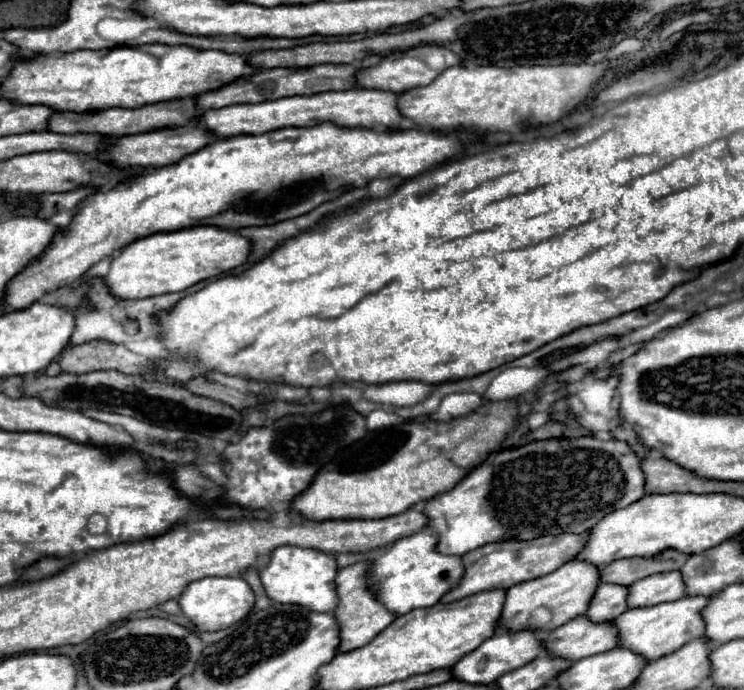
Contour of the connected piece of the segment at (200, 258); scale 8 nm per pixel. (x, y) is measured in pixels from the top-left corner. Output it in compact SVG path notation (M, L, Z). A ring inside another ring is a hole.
M196 225L168 233L154 233L146 239L130 243L118 257L112 259L106 283L120 299L144 299L162 293L184 291L204 279L218 277L248 261L252 243L238 231L228 231L212 225Z

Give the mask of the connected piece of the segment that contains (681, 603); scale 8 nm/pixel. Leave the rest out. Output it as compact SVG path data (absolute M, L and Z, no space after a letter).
M694 595L694 597L682 597L678 601L670 601L670 603L660 603L654 607L628 609L618 619L614 619L614 623L618 623L618 627L622 627L622 647L632 649L634 653L646 655L646 659L650 659L650 661L660 659L668 653L674 653L682 645L686 645L692 639L698 639L706 633L706 623L704 623L702 611L706 609L708 601L710 601L710 597Z

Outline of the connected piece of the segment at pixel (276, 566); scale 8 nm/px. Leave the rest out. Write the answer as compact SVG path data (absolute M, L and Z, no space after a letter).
M284 545L272 551L270 563L264 569L260 569L260 579L272 601L302 605L308 607L310 611L332 613L338 607L338 595L334 587L336 573L338 573L338 563L332 553Z

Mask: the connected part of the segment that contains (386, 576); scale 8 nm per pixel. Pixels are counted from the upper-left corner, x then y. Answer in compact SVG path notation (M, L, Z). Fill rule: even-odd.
M428 527L420 533L400 539L384 551L382 557L374 561L370 573L370 587L376 589L378 599L386 605L388 611L404 615L418 607L436 605L448 591L458 587L462 581L462 557L460 555L442 555L438 549L438 535Z

